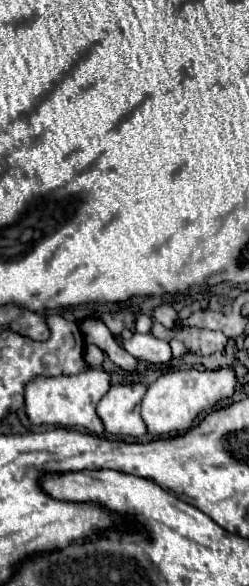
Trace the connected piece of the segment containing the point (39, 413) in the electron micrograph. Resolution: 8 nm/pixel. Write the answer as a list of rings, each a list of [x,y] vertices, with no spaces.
[[[88,369],[70,377],[36,377],[26,385],[26,415],[32,425],[58,425],[82,429],[104,437],[104,425],[96,415],[96,405],[110,389],[110,375],[106,371]]]

